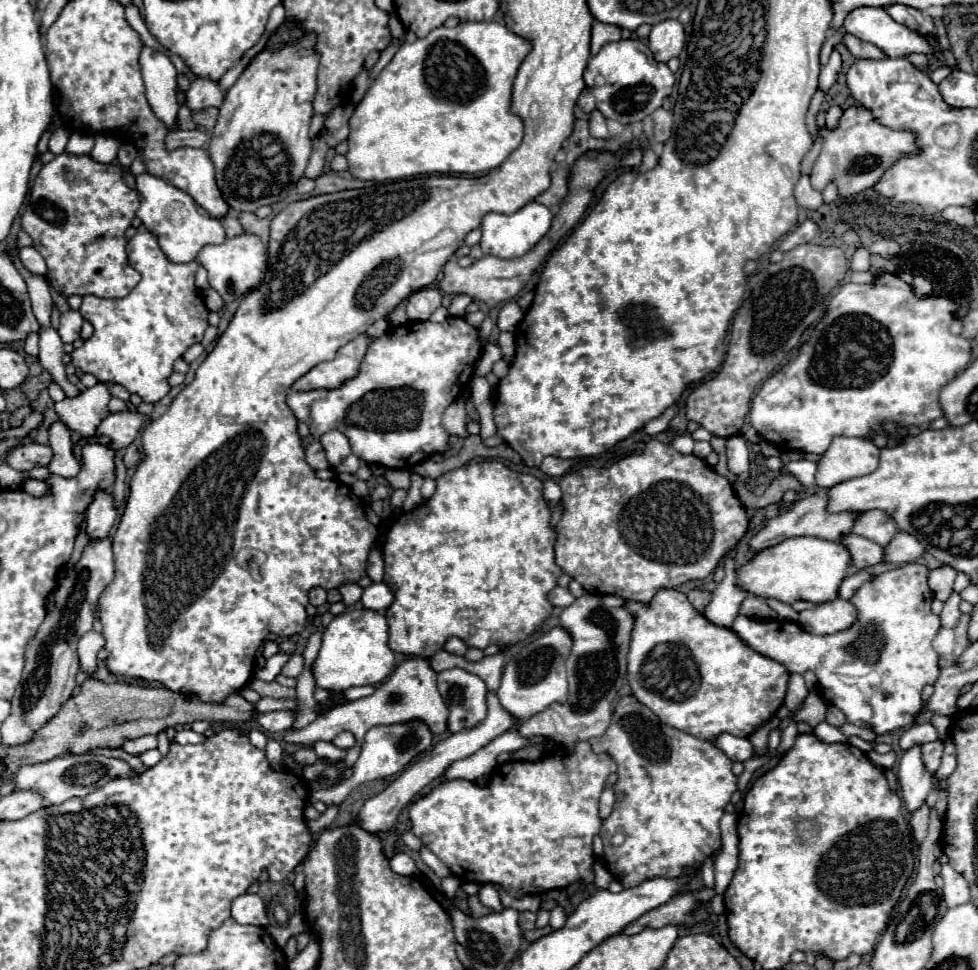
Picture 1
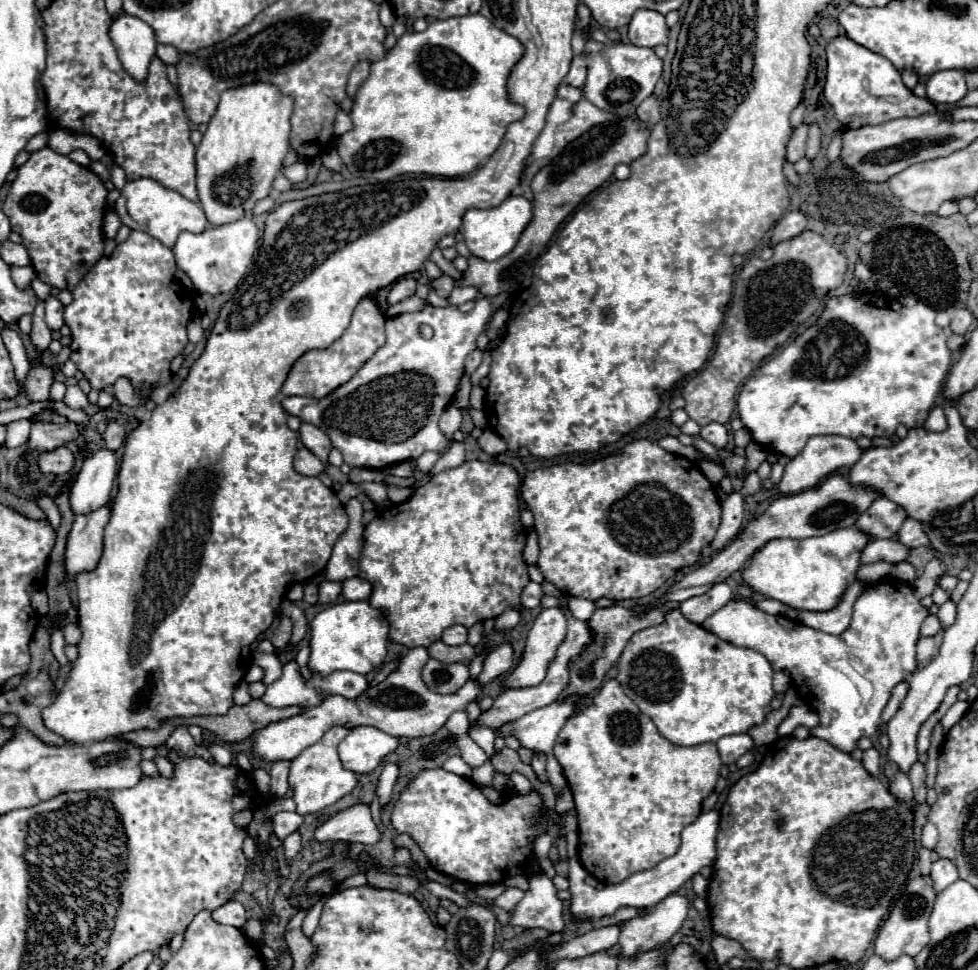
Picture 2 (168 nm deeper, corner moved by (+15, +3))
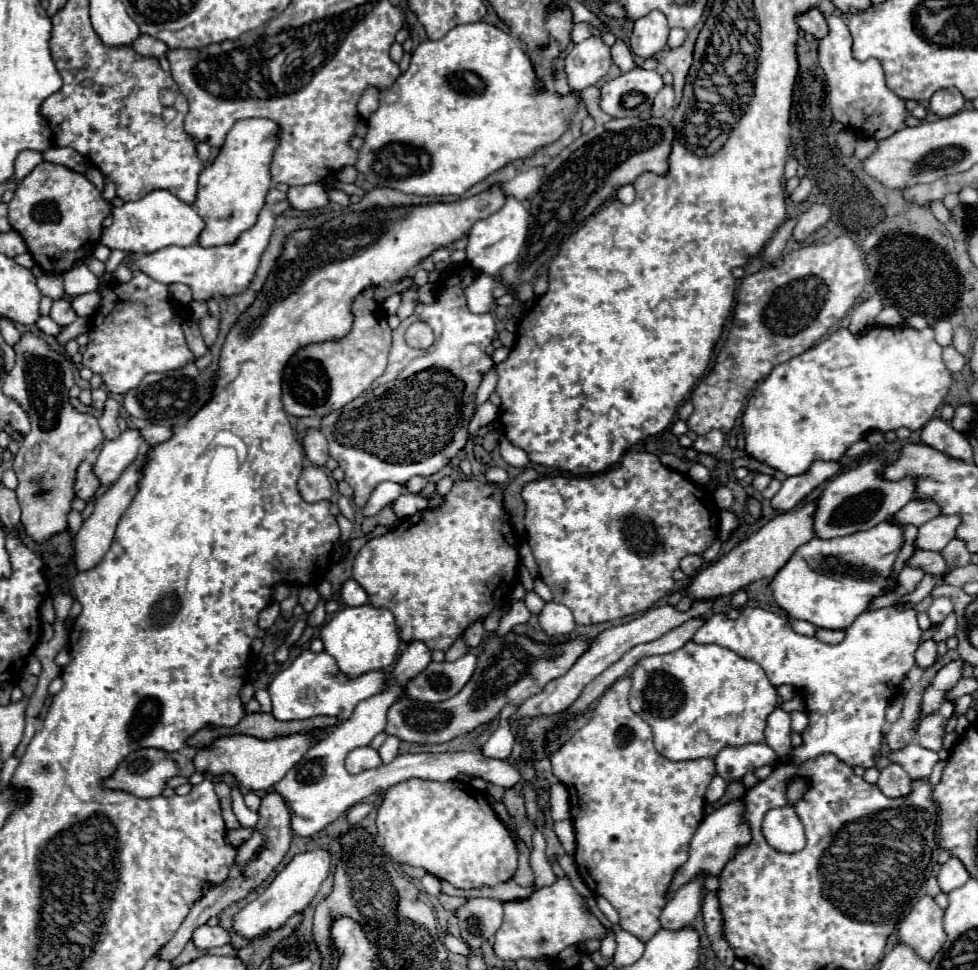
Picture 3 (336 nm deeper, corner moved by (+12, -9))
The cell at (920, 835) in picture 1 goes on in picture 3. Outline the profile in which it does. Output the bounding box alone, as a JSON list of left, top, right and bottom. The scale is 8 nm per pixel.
[878,764,912,798]

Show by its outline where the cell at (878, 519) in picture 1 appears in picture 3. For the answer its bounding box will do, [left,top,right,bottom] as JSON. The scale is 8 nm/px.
[888,500,940,526]

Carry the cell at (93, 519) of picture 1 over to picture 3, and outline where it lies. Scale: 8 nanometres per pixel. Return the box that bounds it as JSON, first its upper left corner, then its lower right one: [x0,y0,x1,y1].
[82,428,142,518]

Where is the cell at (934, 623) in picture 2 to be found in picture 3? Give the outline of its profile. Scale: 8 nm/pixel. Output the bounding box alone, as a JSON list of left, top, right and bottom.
[916,640,936,668]

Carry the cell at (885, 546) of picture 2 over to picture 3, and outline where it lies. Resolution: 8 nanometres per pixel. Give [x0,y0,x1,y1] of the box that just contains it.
[906,550,948,576]

